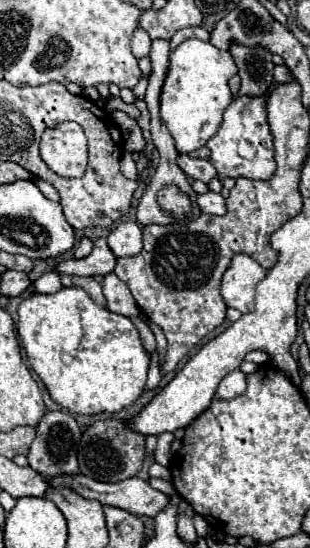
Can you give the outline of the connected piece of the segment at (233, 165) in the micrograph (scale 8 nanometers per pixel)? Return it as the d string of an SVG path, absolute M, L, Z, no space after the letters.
M277 65L273 71L273 83L271 87L259 95L259 97L247 97L247 95L239 95L231 101L231 105L225 109L223 115L223 125L219 127L217 135L211 137L207 141L207 147L211 149L211 163L219 173L219 179L239 179L239 177L247 177L247 179L261 179L267 181L275 175L277 171L277 163L275 163L275 145L273 145L273 135L267 123L267 109L265 103L273 91L273 87L283 85L283 83L291 83L293 75L285 65Z

